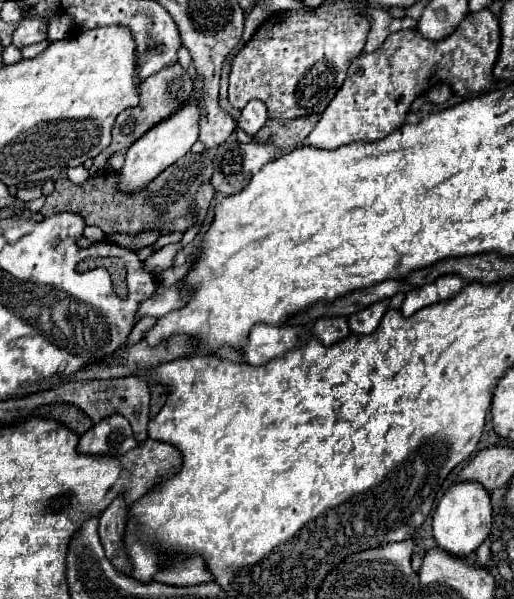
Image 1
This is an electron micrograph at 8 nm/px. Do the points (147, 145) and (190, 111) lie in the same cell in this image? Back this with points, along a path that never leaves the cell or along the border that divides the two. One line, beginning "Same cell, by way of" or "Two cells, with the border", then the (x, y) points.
Same cell, by way of (151, 145)

